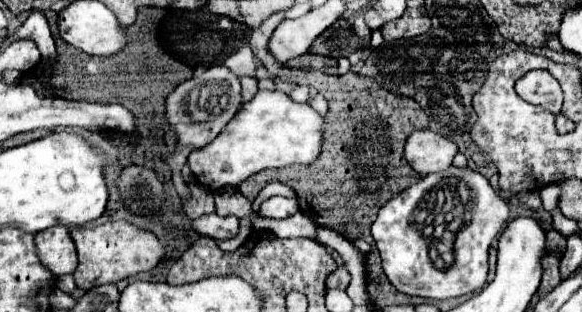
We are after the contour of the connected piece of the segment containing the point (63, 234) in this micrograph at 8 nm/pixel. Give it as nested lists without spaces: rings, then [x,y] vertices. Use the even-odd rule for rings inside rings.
[[[55,225],[39,231],[35,235],[35,245],[41,263],[47,265],[47,269],[51,269],[57,277],[73,273],[77,269],[77,249],[67,227]]]

